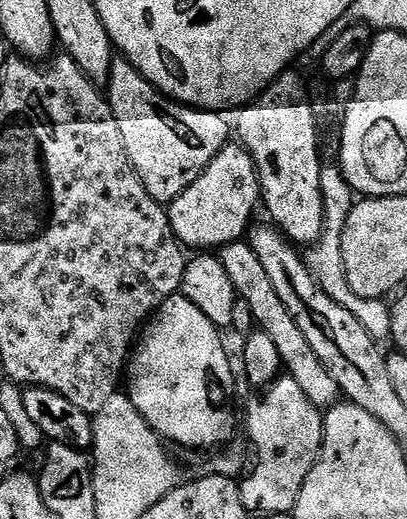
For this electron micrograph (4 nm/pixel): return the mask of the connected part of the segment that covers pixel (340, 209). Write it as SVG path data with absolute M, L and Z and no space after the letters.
M334 165L323 166L320 185L322 186L322 196L326 202L326 226L322 238L309 248L310 255L305 256L306 266L310 268L312 277L324 289L324 293L328 293L328 297L332 297L332 301L344 305L344 309L348 309L348 313L352 313L352 317L356 317L356 321L360 321L360 325L364 325L364 329L368 329L368 333L373 339L389 340L390 306L382 299L356 297L356 293L352 293L352 289L348 285L348 273L344 269L342 230L348 221L348 213L354 208L356 202L355 188L350 180L342 176L341 170Z

